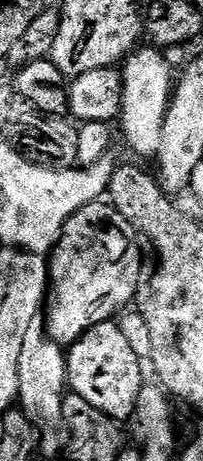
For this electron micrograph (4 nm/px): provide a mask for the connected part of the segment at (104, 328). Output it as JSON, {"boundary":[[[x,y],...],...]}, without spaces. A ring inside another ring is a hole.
{"boundary":[[[116,321],[98,322],[86,330],[67,350],[67,386],[79,395],[91,408],[99,408],[107,417],[134,417],[137,401],[143,389],[141,382],[143,360],[131,348],[130,341]]]}

